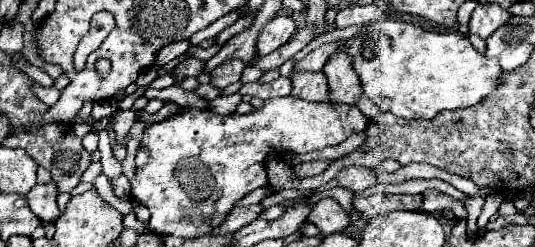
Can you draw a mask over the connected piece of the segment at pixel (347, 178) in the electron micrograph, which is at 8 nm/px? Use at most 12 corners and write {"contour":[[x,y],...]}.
{"contour":[[348,166],[336,174],[336,184],[362,192],[376,184],[372,170]]}

